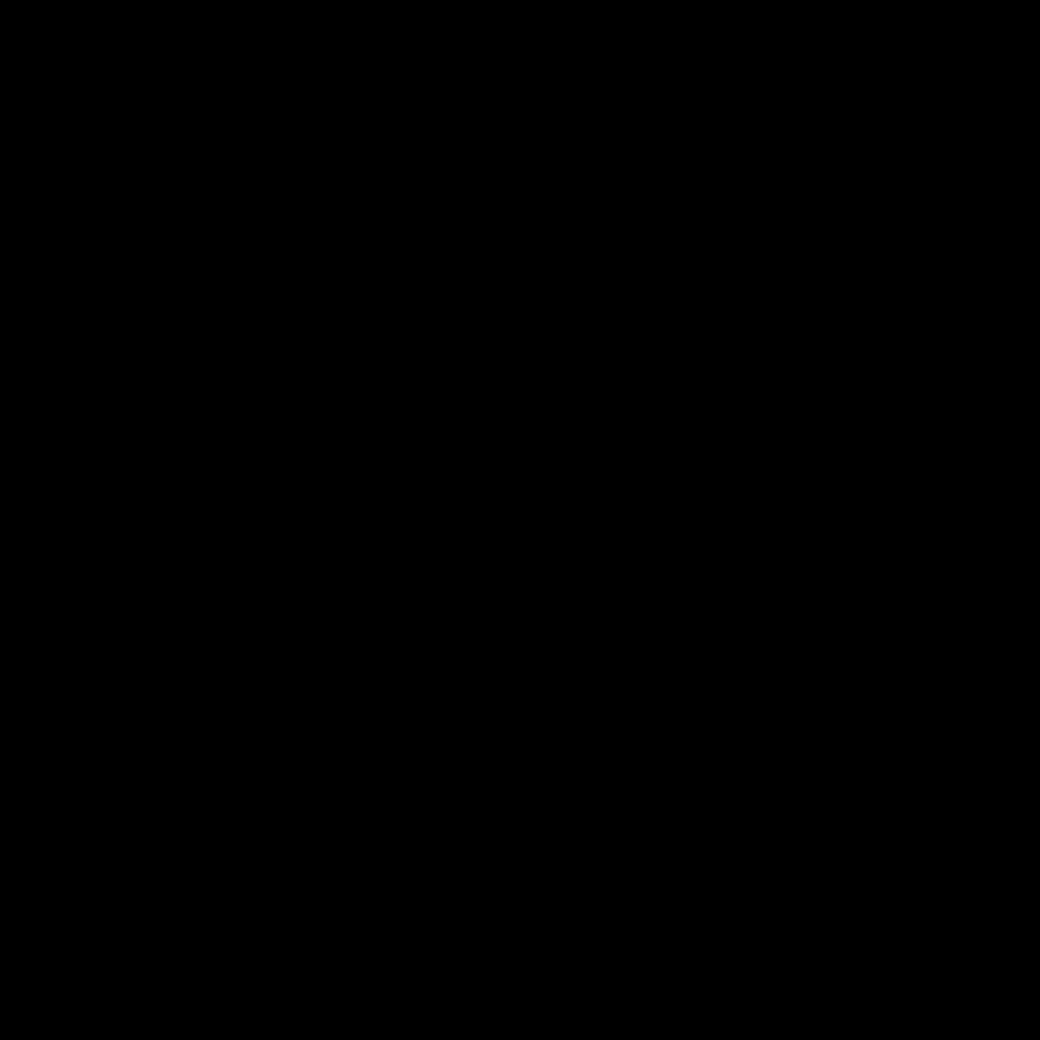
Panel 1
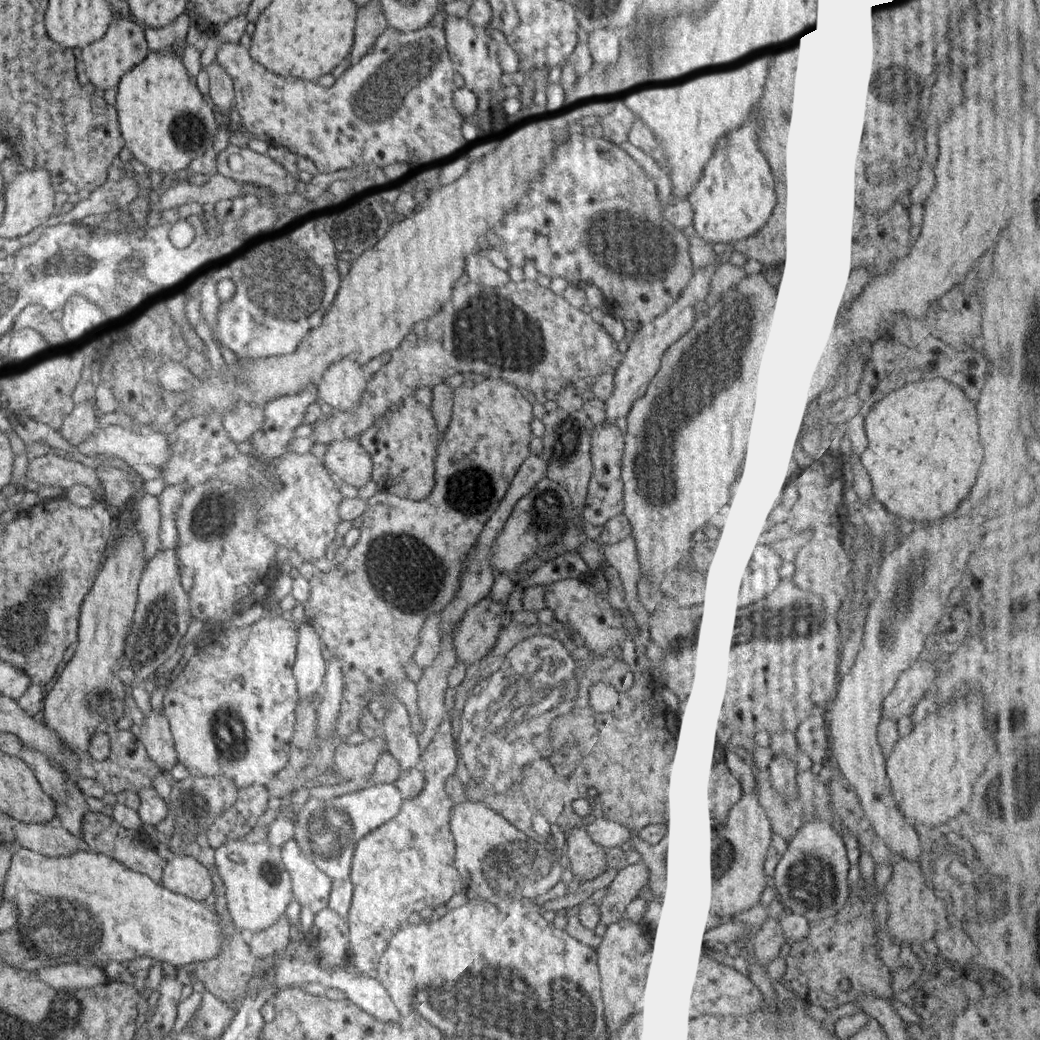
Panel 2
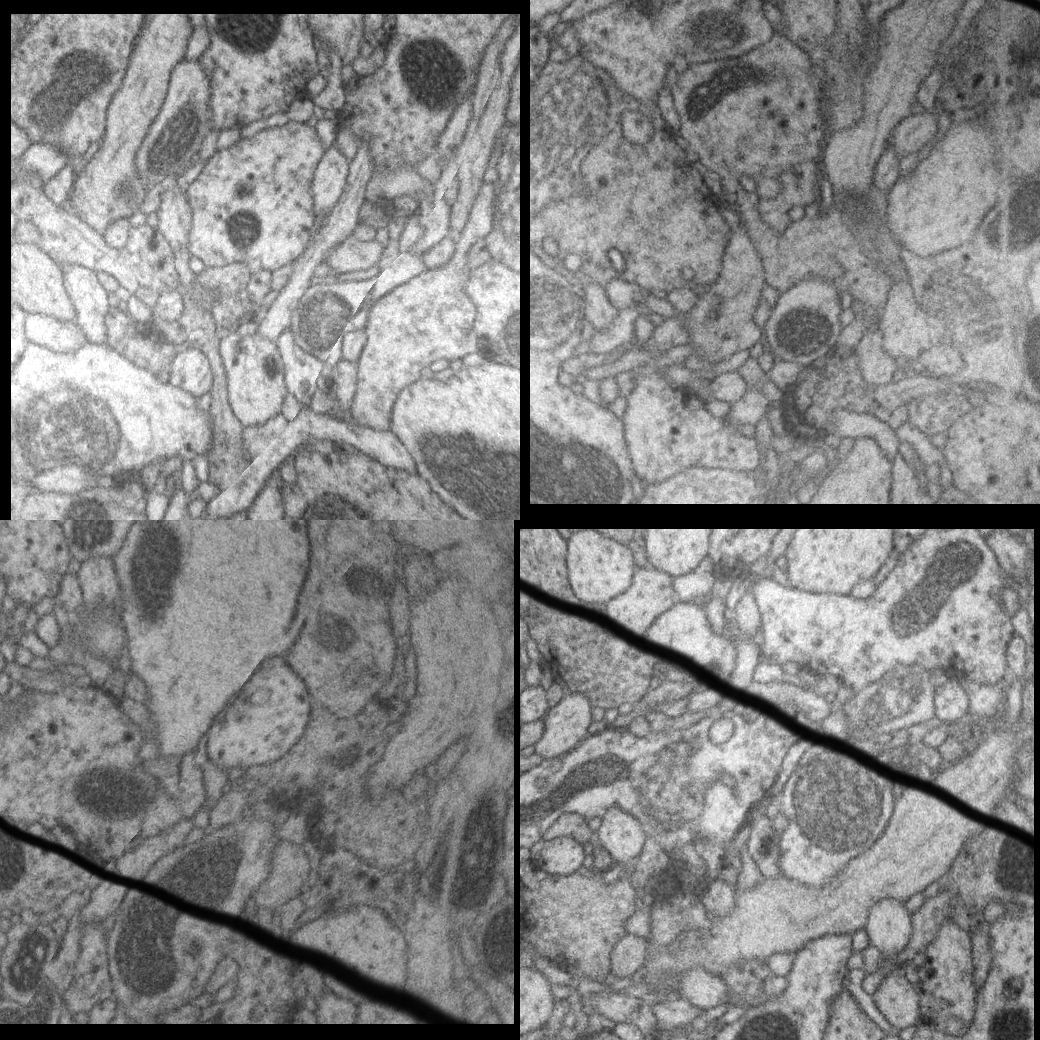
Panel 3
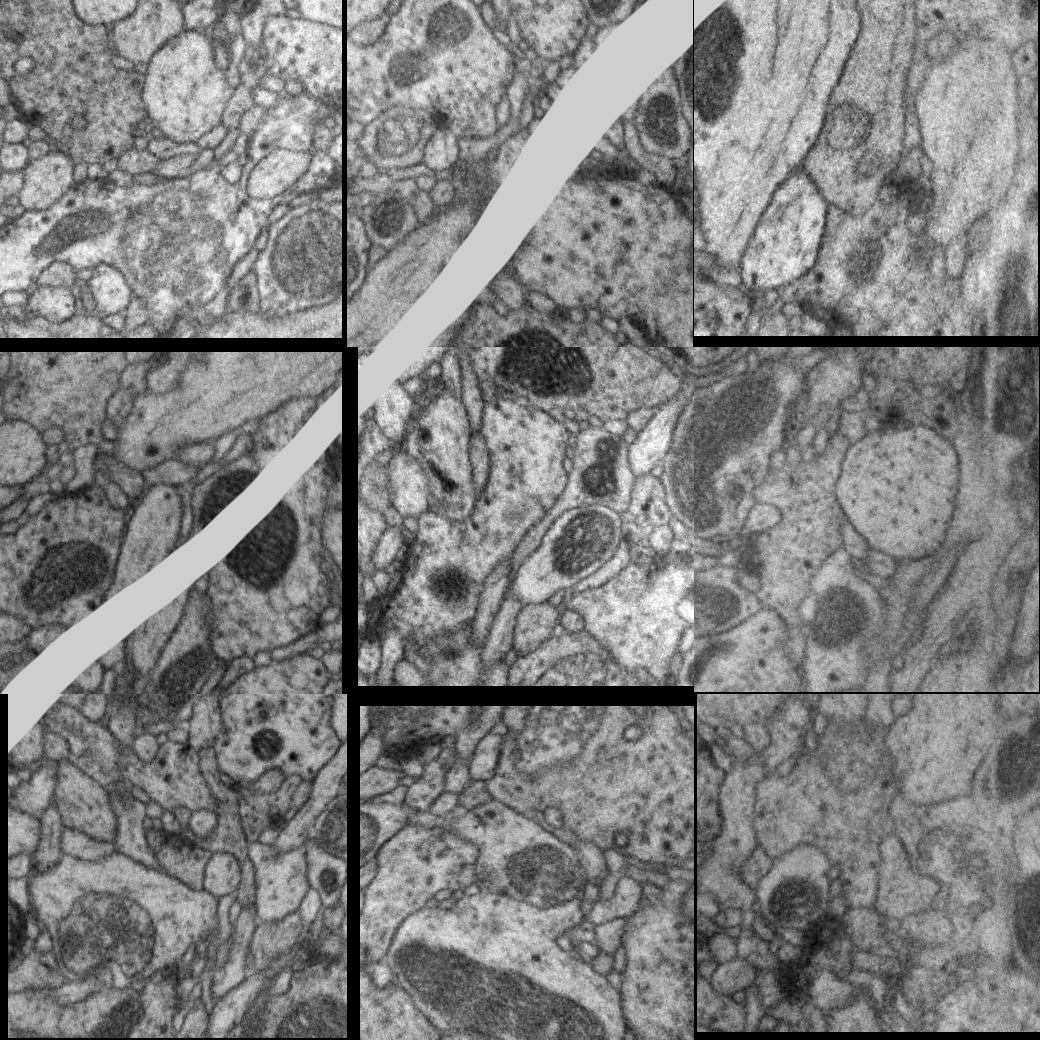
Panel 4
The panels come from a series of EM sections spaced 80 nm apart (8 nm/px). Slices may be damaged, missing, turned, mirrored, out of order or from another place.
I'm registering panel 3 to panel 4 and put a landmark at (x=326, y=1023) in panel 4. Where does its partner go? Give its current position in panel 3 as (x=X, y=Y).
(x=350, y=519)

